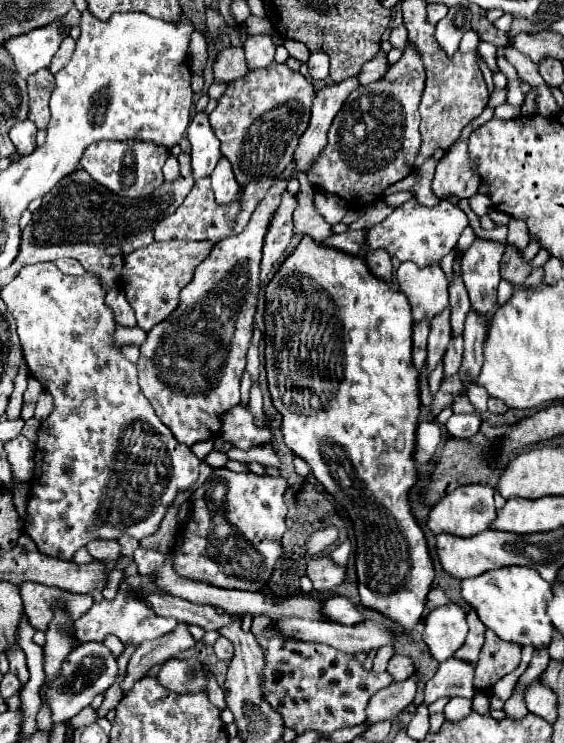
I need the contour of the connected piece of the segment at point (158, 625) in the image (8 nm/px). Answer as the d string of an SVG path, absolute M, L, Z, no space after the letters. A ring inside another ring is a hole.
M143 575L127 577L127 581L121 585L121 591L117 593L117 597L115 597L113 601L93 603L93 607L91 607L85 615L81 615L81 617L75 621L75 635L77 635L79 641L103 641L109 633L113 633L113 635L117 635L125 645L124 652L117 659L119 669L117 679L112 687L106 691L103 705L99 707L99 713L97 713L97 719L105 717L105 715L107 715L107 713L115 708L115 706L121 701L122 693L119 683L123 681L127 674L127 663L135 652L135 649L137 649L137 645L141 645L143 641L151 641L151 639L157 639L157 637L161 637L161 635L167 635L167 633L173 629L173 623L175 623L175 621L171 621L171 619L157 617L157 615L155 615L145 603L141 603L139 599L135 599L135 597L125 597L125 595L127 595L127 593L125 593L127 585L131 585L131 587L139 587L139 583L143 583L145 587L151 587L151 589L157 591L157 593L167 595L165 591L159 591L159 587L155 585L155 579L153 579L153 577L143 577ZM128 641L131 641L131 643L127 644Z

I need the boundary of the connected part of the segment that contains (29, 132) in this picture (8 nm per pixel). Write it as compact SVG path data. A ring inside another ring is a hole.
M29 119L17 121L17 123L13 125L13 129L9 131L9 137L11 137L11 141L13 141L13 145L15 145L15 153L17 153L19 157L29 155L29 153L37 147L37 145L35 145L35 133L37 133L37 127L35 127Z

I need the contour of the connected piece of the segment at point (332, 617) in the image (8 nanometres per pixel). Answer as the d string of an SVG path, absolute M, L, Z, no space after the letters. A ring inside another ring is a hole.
M331 597L323 601L323 611L329 621L337 621L341 625L357 625L365 621L365 615L357 611L357 607L347 597Z

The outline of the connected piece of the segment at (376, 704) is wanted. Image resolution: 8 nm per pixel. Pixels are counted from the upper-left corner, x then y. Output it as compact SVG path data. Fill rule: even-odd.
M415 671L407 681L391 683L389 687L385 687L377 695L373 695L367 705L367 719L377 723L377 721L397 717L415 699L417 681L419 681L419 673Z

